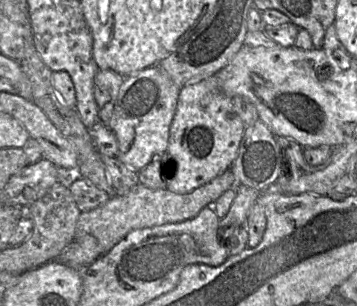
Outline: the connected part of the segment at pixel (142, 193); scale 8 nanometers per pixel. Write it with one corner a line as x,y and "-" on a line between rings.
230,169
209,183
188,194
176,194
166,189
149,189
138,184
124,195
115,194
102,206
81,212
77,221
77,235
94,236
102,254
110,251
130,231
169,223
177,223
196,217
200,211
211,206
225,191
233,189
236,179

